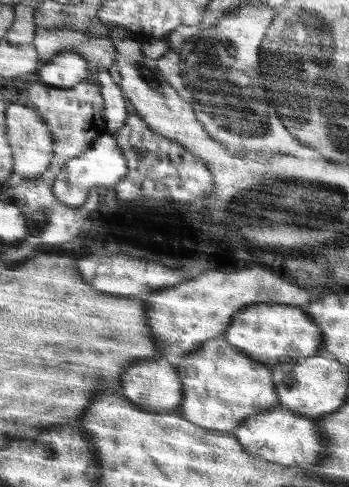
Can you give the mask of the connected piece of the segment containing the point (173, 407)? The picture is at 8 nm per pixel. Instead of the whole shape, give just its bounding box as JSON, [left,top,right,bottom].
[121,356,182,413]

